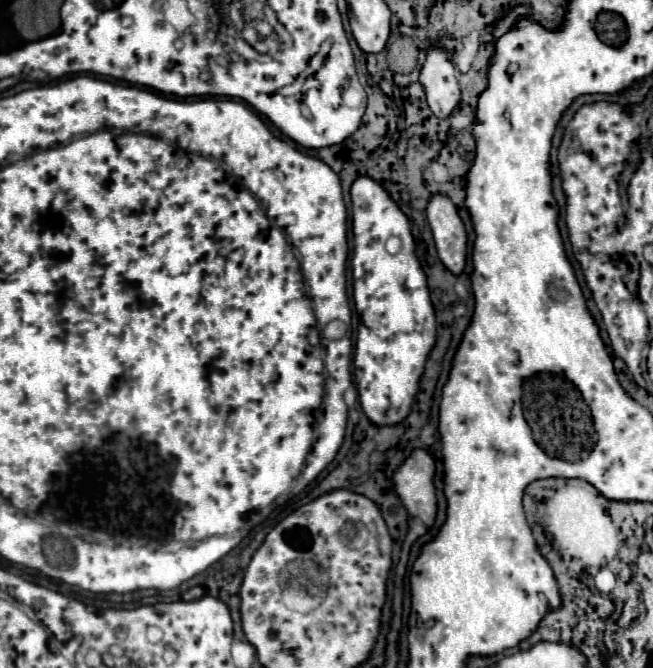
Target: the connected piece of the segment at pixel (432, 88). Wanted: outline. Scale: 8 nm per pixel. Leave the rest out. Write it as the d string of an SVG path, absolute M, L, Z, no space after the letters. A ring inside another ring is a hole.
M430 45L426 49L426 61L420 69L418 81L424 89L426 103L436 117L444 119L456 111L460 103L456 67L442 47Z

